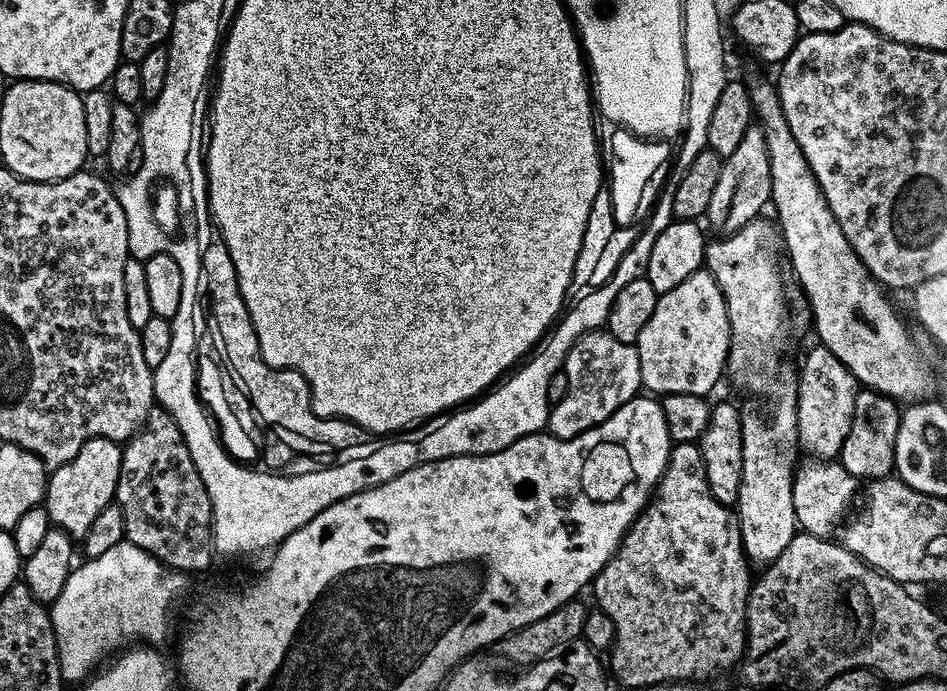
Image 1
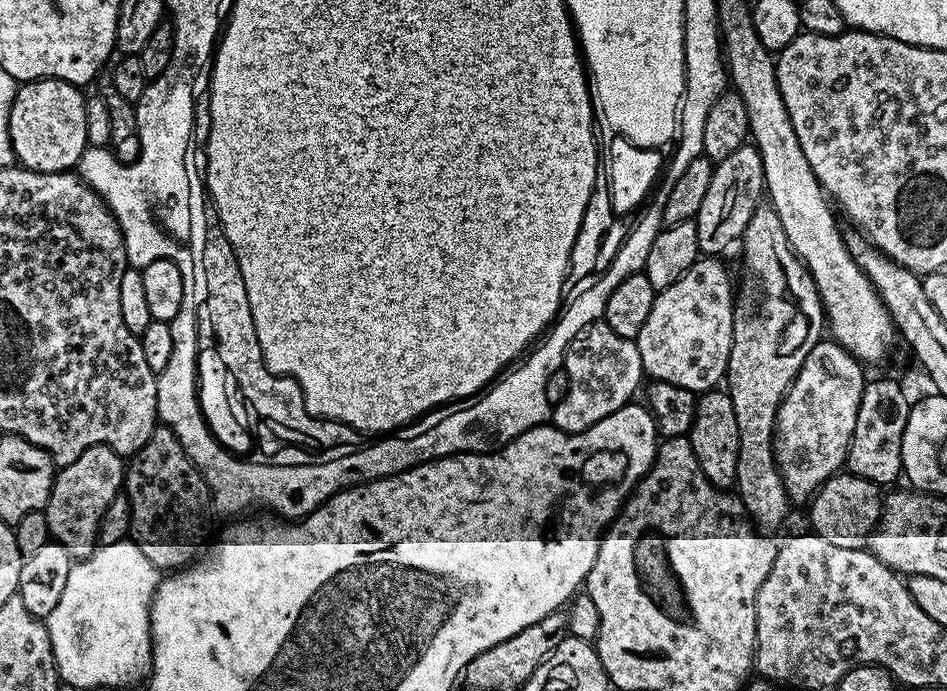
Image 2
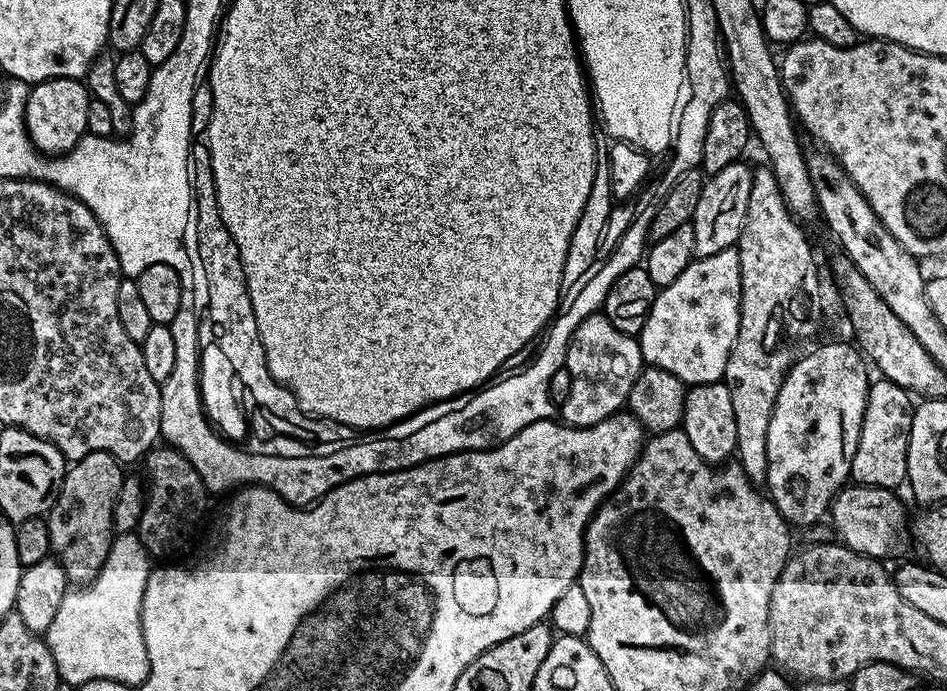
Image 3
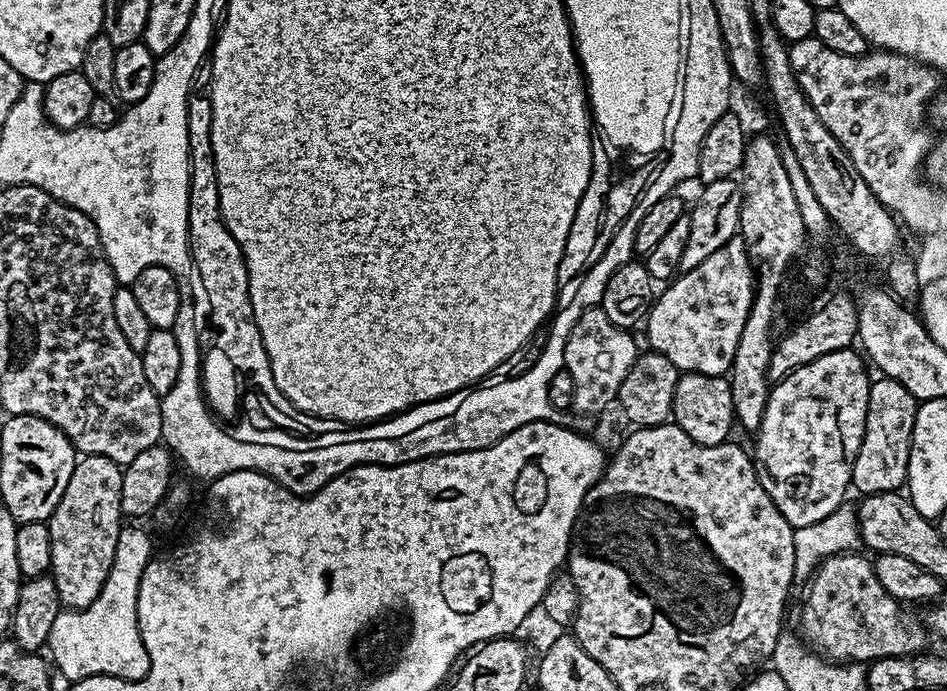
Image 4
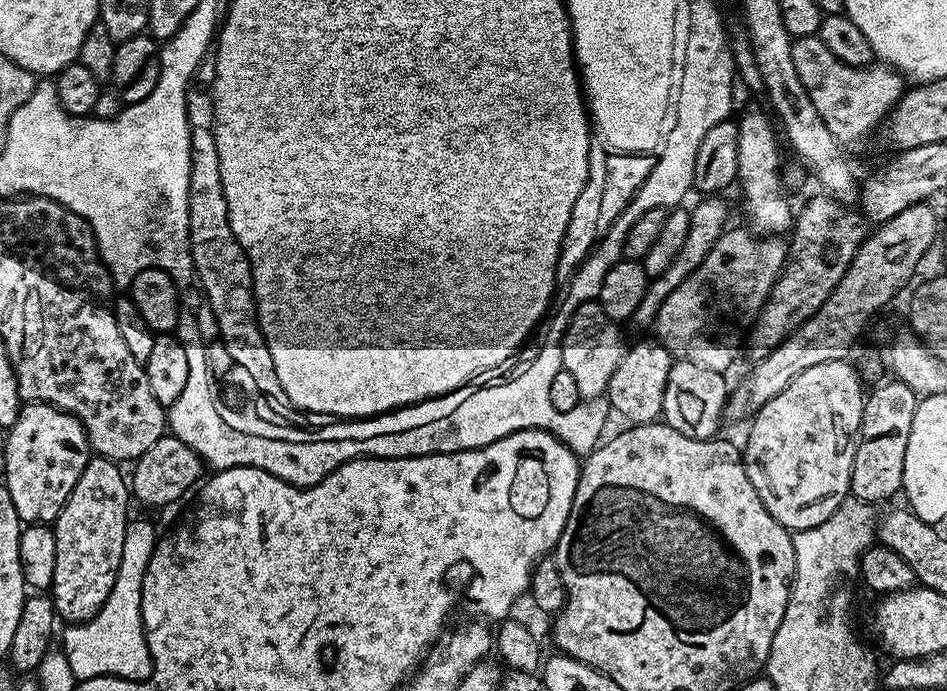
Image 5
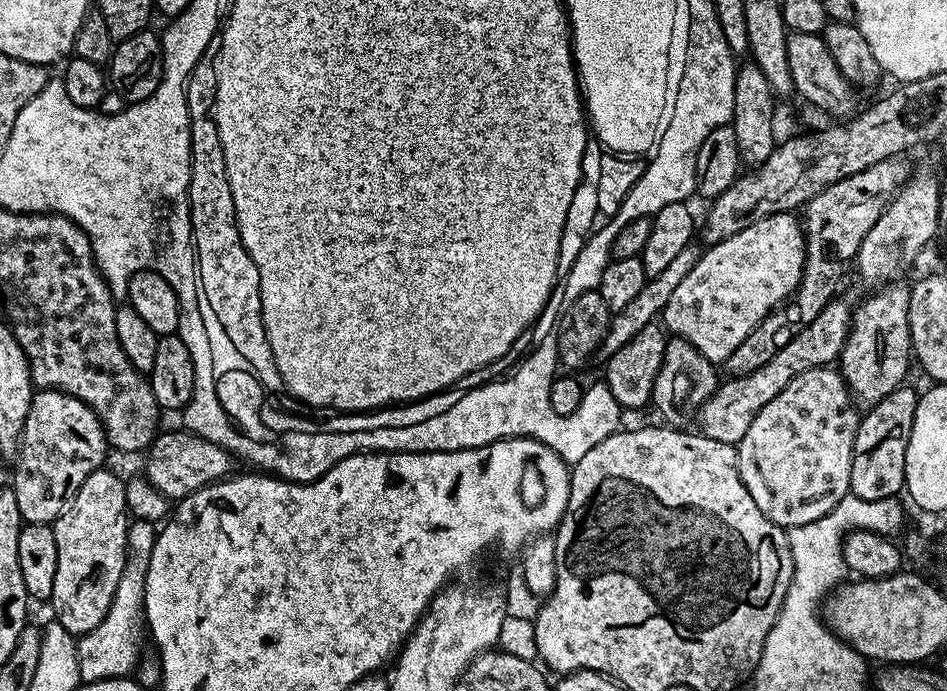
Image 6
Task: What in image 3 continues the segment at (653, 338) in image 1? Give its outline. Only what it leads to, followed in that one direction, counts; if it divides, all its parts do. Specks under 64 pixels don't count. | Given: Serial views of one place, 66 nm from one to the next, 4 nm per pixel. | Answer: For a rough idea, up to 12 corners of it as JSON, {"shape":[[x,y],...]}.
{"shape":[[735,247],[657,291],[643,363],[686,386],[723,381],[738,338]]}

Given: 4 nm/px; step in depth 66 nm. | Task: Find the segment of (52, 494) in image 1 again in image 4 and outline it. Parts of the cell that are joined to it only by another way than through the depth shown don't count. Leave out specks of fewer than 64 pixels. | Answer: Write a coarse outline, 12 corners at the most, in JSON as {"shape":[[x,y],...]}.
{"shape":[[77,459],[50,530],[65,609],[98,598],[122,527],[122,468]]}

